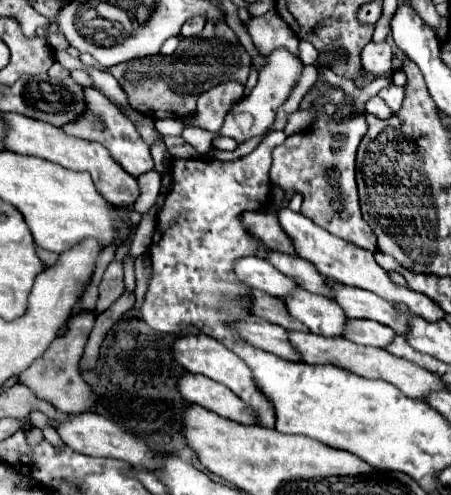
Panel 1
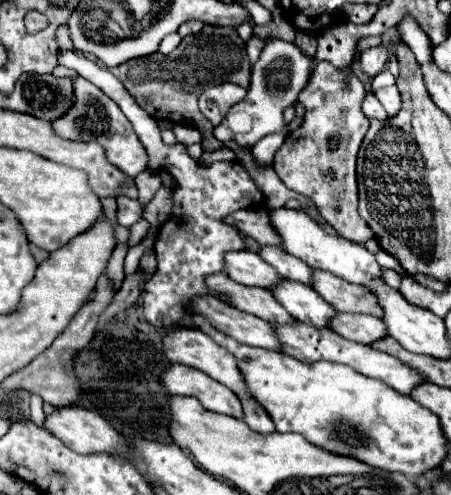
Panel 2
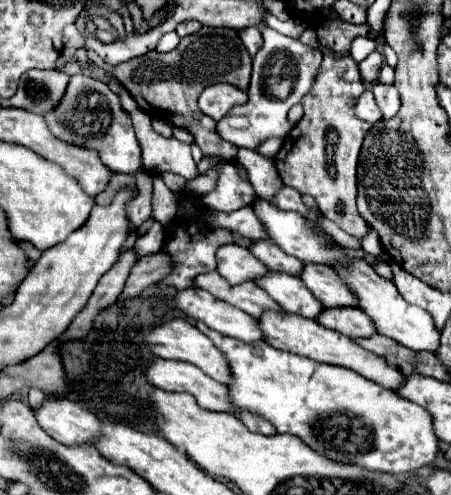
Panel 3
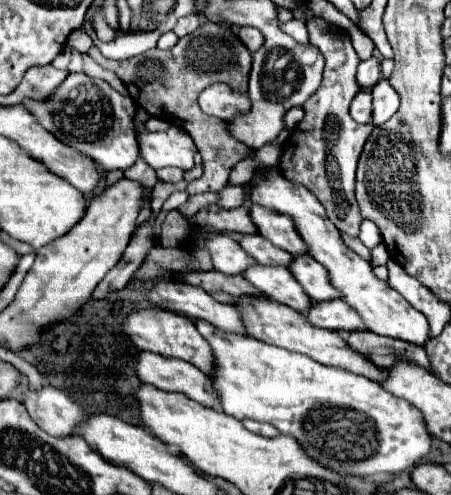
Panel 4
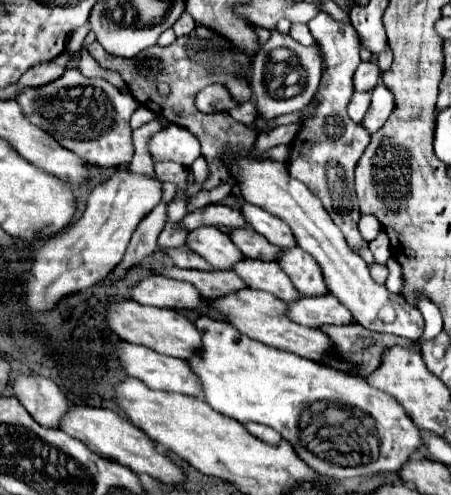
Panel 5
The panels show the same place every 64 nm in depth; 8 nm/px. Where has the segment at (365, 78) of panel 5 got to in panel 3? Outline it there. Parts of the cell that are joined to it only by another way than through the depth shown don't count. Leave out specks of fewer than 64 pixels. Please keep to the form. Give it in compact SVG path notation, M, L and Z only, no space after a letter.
M378 50L370 52L370 54L358 64L362 78L364 78L366 82L374 82L374 80L378 78L378 72L380 72L380 68L382 68L382 62L384 62L382 52L378 52Z

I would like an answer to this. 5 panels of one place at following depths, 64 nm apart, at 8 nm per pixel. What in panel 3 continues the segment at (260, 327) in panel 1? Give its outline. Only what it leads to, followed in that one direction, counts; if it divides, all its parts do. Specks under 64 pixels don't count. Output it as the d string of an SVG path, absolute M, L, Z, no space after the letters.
M186 288L180 290L172 300L176 308L180 308L186 316L194 320L202 320L212 330L242 340L242 342L260 342L264 340L258 320L248 316L246 312L216 300L210 292L202 288Z

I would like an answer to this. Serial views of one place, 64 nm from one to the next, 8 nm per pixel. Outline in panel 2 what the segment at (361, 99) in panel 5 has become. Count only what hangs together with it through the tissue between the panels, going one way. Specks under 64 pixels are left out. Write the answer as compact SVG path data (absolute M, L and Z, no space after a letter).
M366 94L366 98L364 98L364 102L362 102L362 110L364 110L364 114L368 116L368 118L376 118L376 120L386 120L388 118L388 114L384 112L384 106L376 100L376 96L374 94Z

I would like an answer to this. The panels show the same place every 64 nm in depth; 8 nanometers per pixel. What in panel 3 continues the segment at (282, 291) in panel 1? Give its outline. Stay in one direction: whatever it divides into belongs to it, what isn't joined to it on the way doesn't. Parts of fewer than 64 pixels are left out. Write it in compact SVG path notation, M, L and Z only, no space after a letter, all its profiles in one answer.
M226 244L216 252L218 258L218 272L228 278L232 284L242 282L254 282L256 276L264 276L264 272L270 272L248 248L242 248L238 244Z

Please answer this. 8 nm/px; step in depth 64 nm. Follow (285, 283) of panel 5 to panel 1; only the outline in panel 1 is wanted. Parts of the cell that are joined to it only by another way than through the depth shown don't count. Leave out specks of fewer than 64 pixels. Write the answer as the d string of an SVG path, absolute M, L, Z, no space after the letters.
M296 288L292 296L288 296L286 306L290 316L304 322L314 334L342 338L346 332L348 316L332 298L324 298L318 294L310 294L304 288Z

